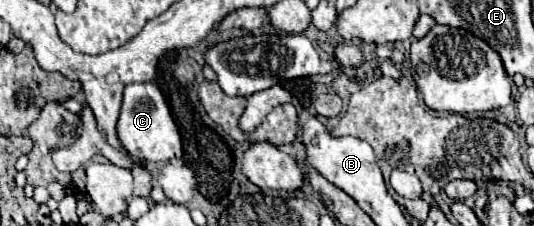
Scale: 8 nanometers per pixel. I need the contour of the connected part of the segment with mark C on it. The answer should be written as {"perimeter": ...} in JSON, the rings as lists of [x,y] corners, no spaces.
{"perimeter":[[[154,83],[128,85],[124,89],[124,101],[122,101],[122,111],[120,111],[116,131],[122,147],[134,159],[158,163],[158,161],[170,161],[174,157],[182,157],[182,139],[178,127],[170,115],[164,95]]]}

